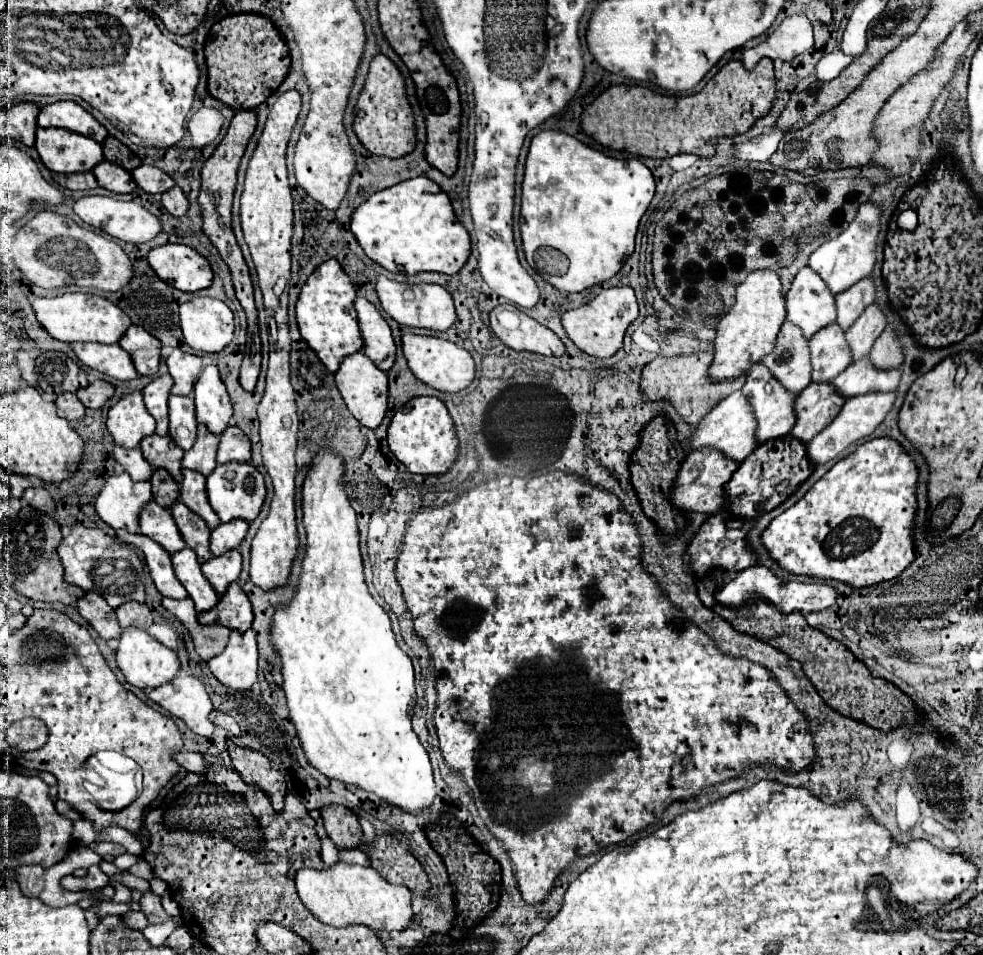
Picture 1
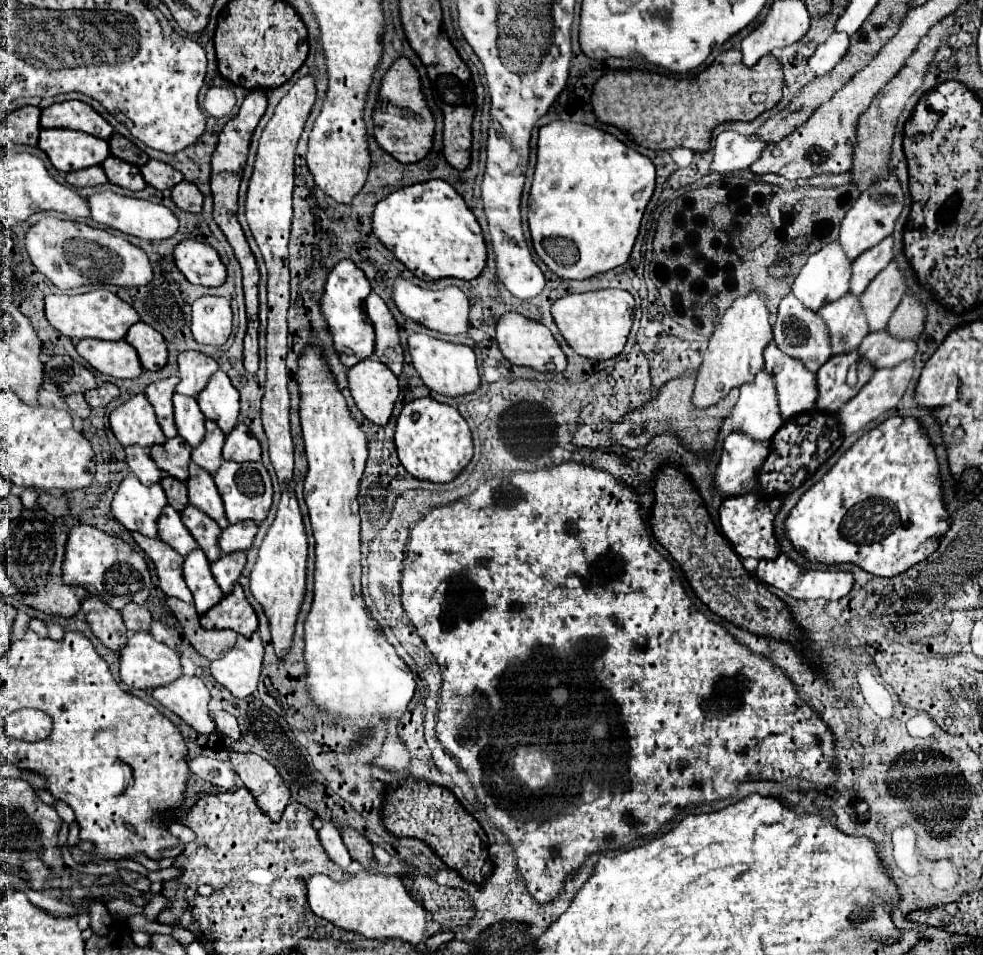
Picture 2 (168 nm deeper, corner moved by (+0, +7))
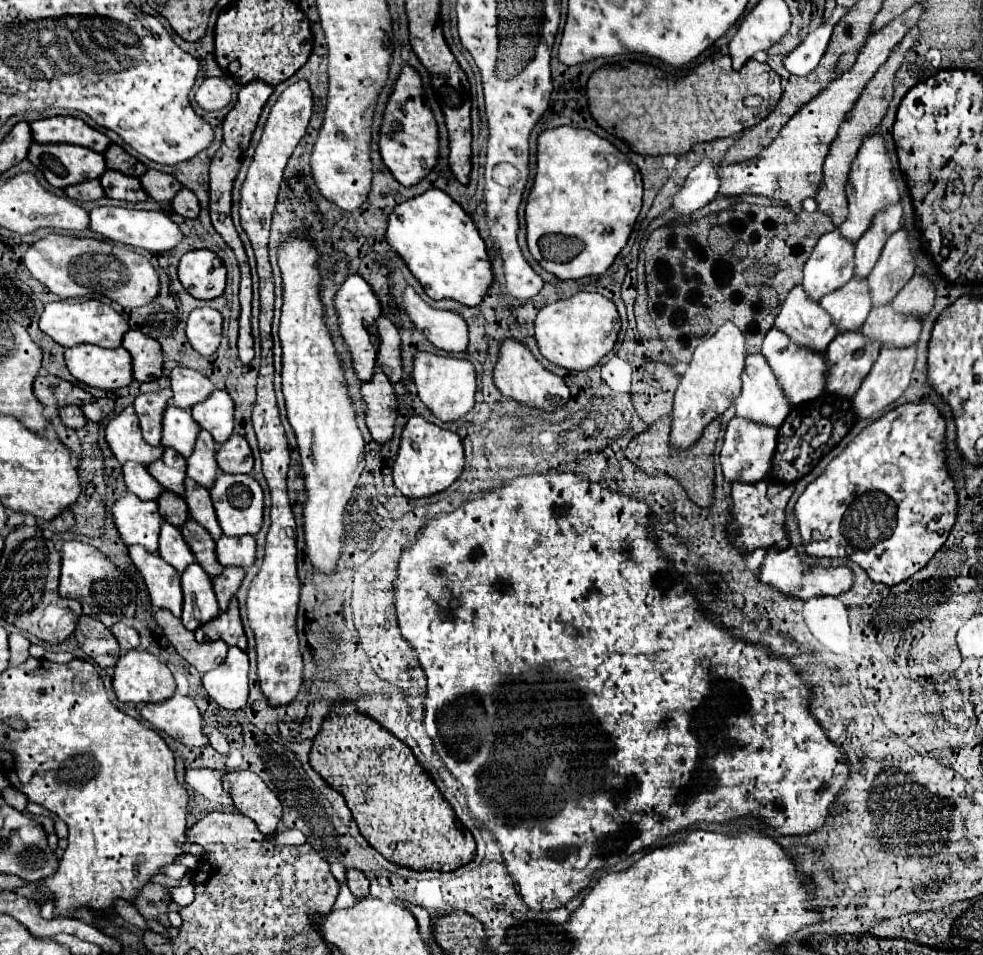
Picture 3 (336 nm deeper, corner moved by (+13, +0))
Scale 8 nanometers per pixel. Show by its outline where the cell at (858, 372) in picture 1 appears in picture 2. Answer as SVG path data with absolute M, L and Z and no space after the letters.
M887 329L871 331L859 345L859 353L875 365L875 369L895 367L905 359L913 359L917 353L915 339L895 339Z

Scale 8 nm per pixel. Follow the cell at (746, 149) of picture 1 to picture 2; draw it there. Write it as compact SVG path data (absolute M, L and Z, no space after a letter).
M723 131L713 143L711 173L735 173L749 169L763 149L765 141L757 137L745 137L735 131Z

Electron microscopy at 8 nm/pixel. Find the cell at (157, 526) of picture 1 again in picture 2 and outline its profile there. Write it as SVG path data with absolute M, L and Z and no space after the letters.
M165 507L163 515L159 517L159 537L167 545L171 545L179 555L187 557L193 549L197 549L197 541L189 533L189 529L183 525L181 515L173 507Z

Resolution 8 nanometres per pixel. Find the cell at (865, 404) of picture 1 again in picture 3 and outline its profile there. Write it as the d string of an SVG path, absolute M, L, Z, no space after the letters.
M888 346L886 350L880 350L880 356L874 362L870 374L866 376L866 380L860 386L860 390L856 392L856 396L850 402L850 408L852 408L854 416L858 420L870 418L870 416L882 412L896 398L900 398L904 394L904 390L908 388L908 384L910 384L910 374L912 374L914 362L916 362L916 350L914 350L914 346L910 346L908 350L898 350L898 348L892 348L892 346Z

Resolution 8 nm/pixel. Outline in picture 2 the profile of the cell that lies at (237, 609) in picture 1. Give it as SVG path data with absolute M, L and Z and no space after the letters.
M235 583L231 595L223 597L215 607L211 607L207 613L201 615L201 627L233 629L245 637L251 637L257 631L257 615L249 605L249 601L245 599L245 593L239 583Z

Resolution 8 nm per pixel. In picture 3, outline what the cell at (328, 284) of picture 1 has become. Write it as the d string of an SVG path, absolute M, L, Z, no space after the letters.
M350 274L334 294L334 308L338 316L340 336L352 356L354 374L360 380L370 380L370 374L374 374L374 356L378 352L378 334L374 330L374 318L380 316L378 298L374 298L374 292L358 274Z

